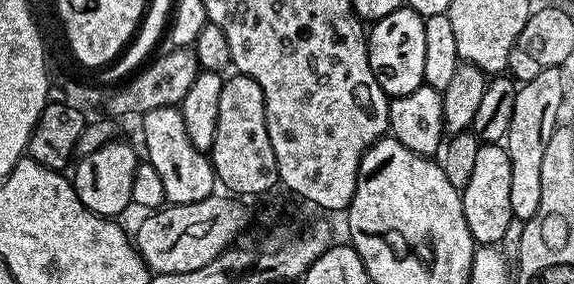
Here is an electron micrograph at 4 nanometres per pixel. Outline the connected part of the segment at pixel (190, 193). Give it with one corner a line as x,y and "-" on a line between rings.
157,107
142,114
141,121
143,145
147,148
145,159
153,163
153,168
160,173
167,201
173,205
184,205
212,196
217,189
217,178
211,158
204,150
193,147
193,139
189,139
189,131
185,131
185,119
178,107

